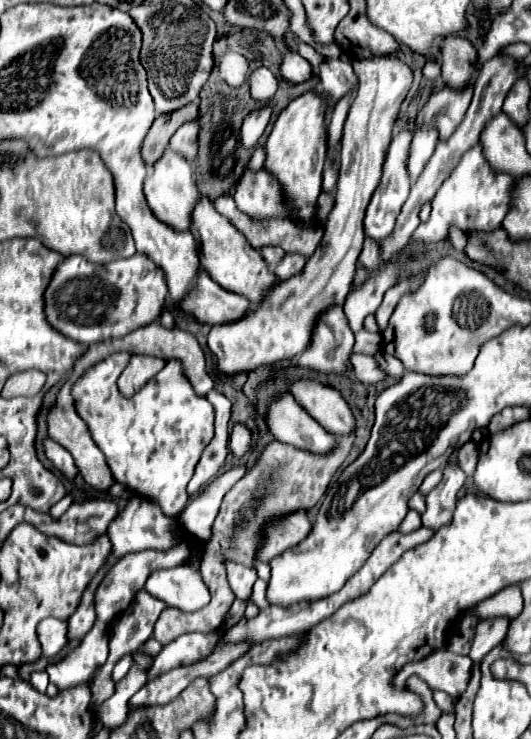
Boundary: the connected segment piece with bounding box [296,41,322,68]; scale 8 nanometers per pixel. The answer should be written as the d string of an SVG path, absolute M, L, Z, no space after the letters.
M300 41L298 42L296 48L298 48L300 56L302 56L302 58L306 58L306 60L308 60L308 62L310 62L314 68L318 66L318 60L320 60L322 56L318 56L318 52L316 52L316 50L314 50L310 44L306 44L306 42Z

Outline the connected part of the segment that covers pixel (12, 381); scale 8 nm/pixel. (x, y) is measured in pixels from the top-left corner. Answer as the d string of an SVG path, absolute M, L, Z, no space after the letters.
M26 370L20 374L14 374L6 380L2 396L4 398L16 398L16 396L36 396L42 386L46 384L46 374L38 372L38 370Z

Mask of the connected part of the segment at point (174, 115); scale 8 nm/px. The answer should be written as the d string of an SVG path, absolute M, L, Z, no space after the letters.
M188 104L186 108L180 108L178 112L170 112L166 116L158 116L144 140L142 156L148 166L152 166L166 150L172 134L186 122L198 120L198 104Z

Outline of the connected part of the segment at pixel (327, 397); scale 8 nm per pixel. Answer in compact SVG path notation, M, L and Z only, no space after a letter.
M296 380L290 384L290 390L306 412L328 432L336 436L350 436L356 430L356 418L350 406L334 388L310 380Z

